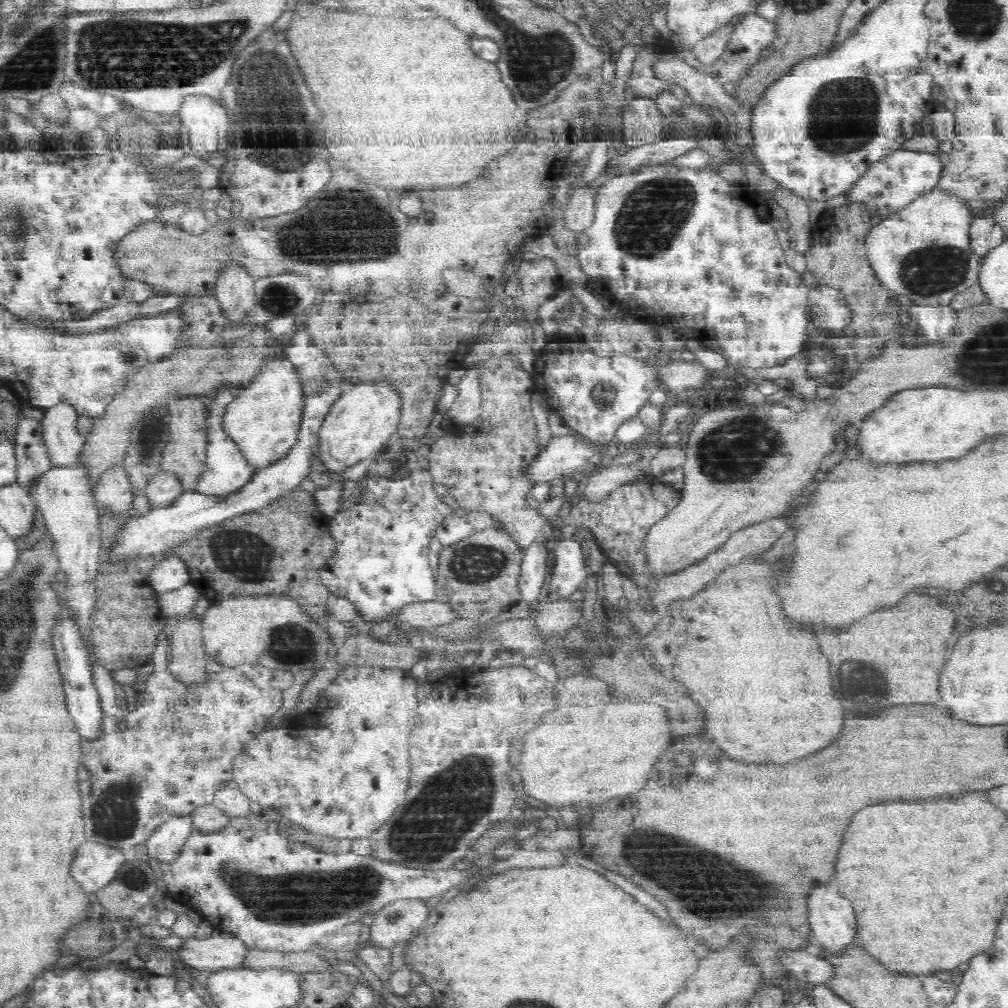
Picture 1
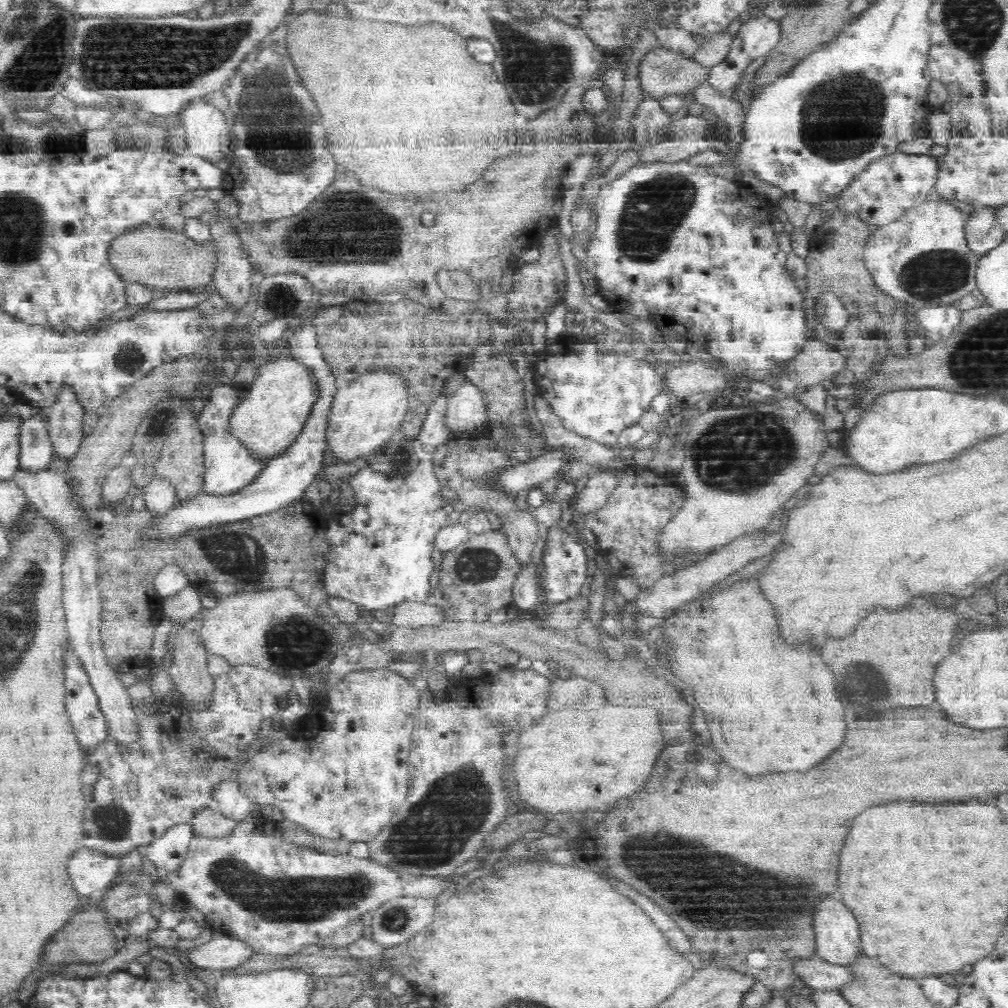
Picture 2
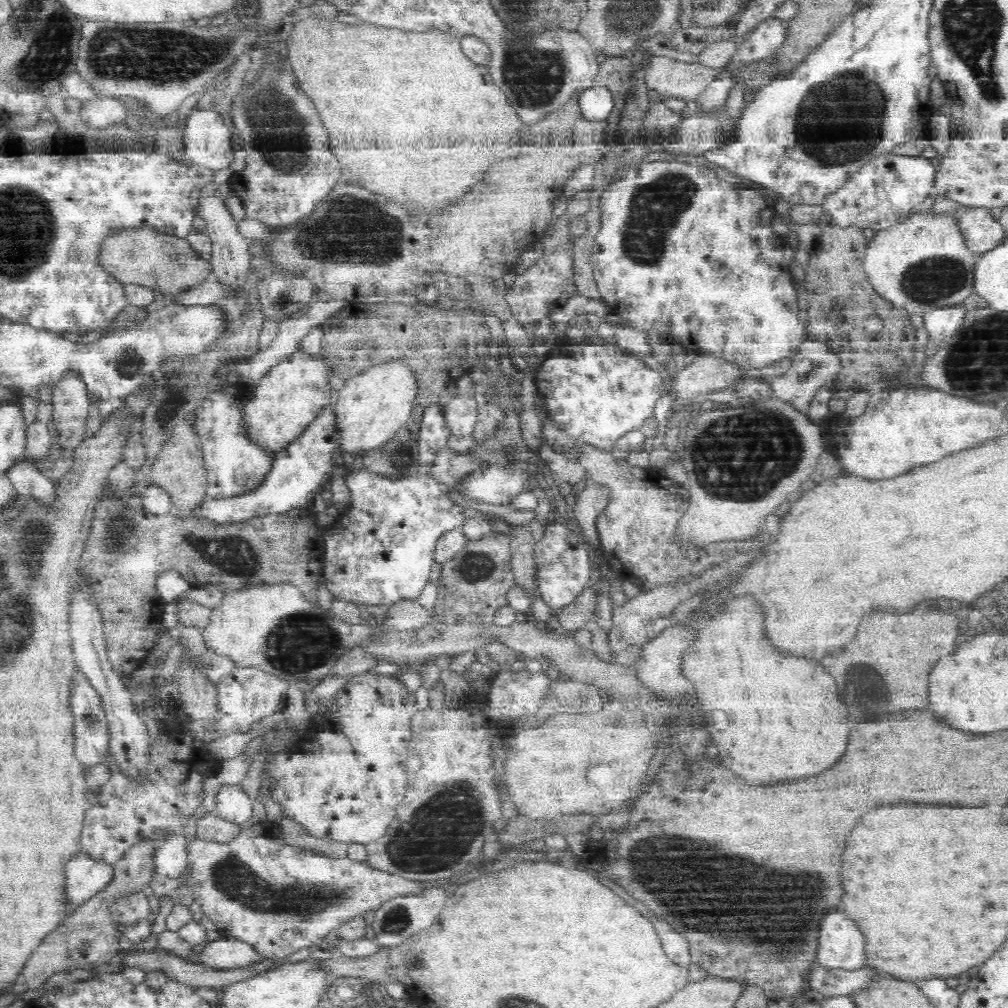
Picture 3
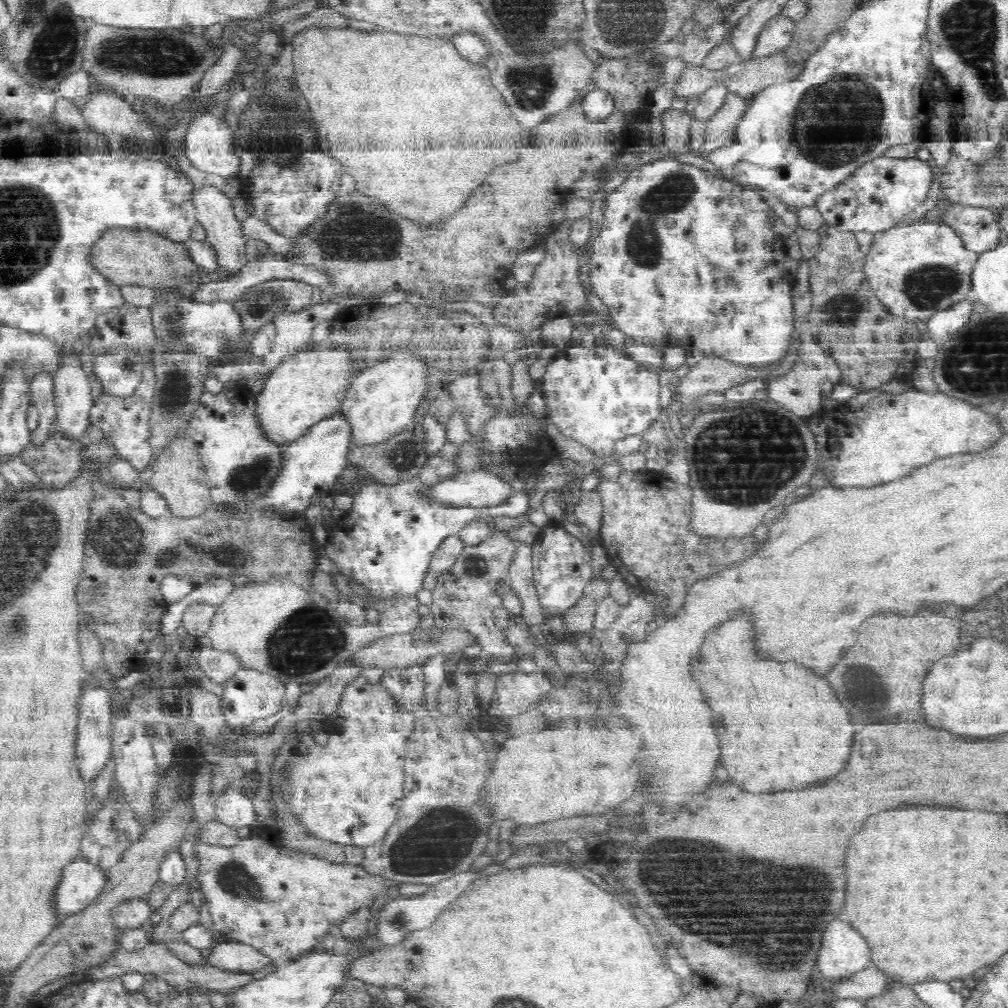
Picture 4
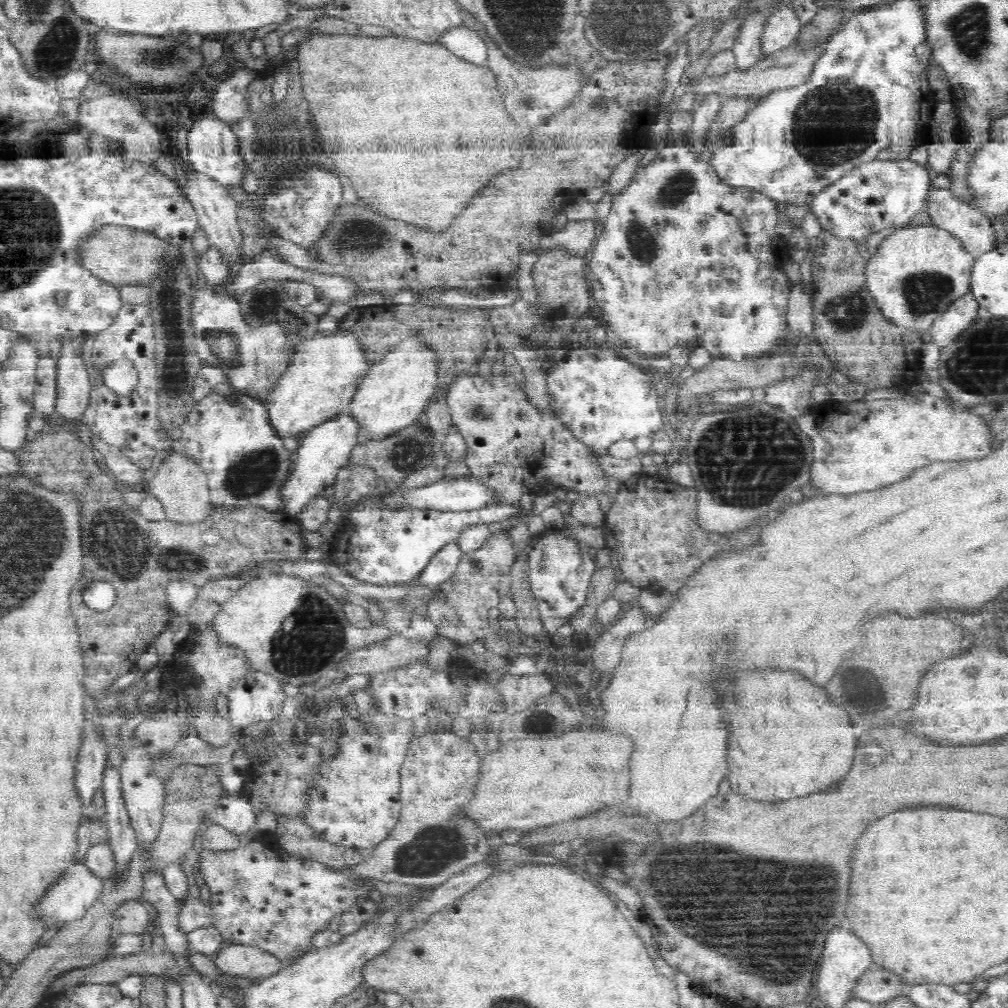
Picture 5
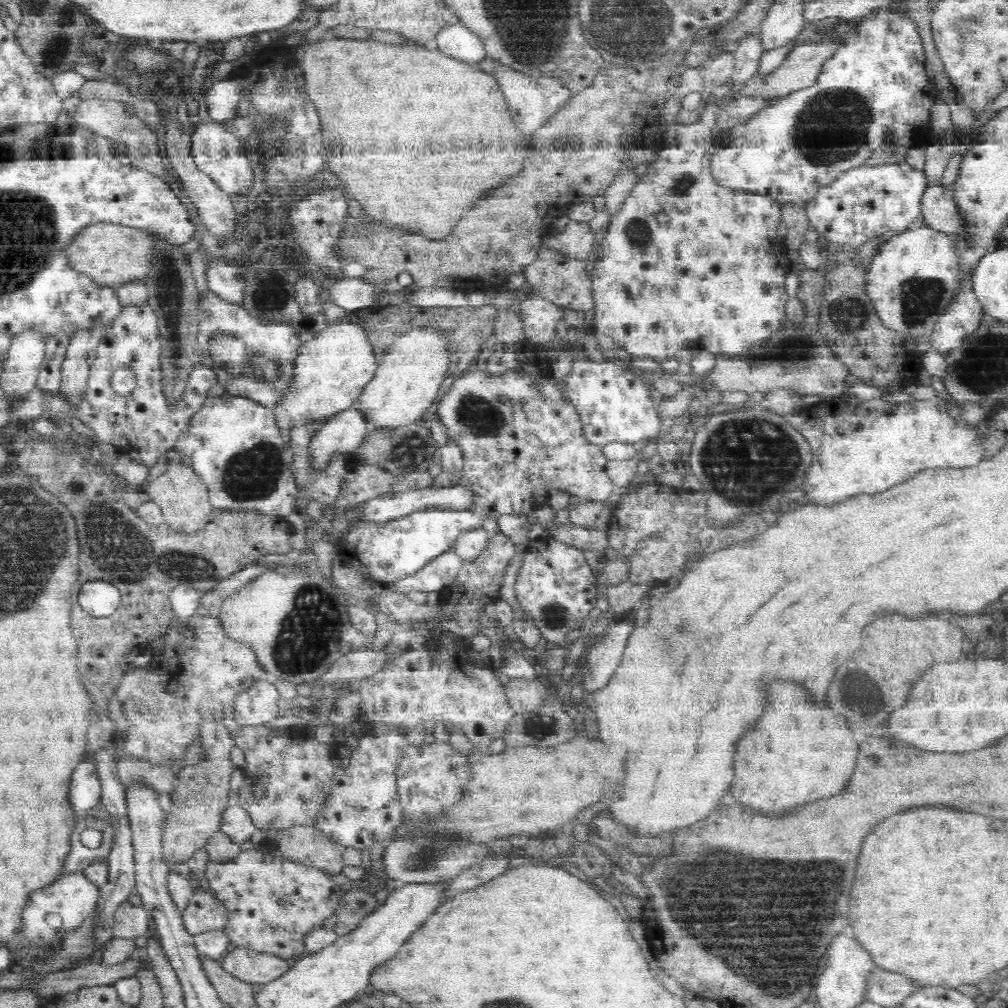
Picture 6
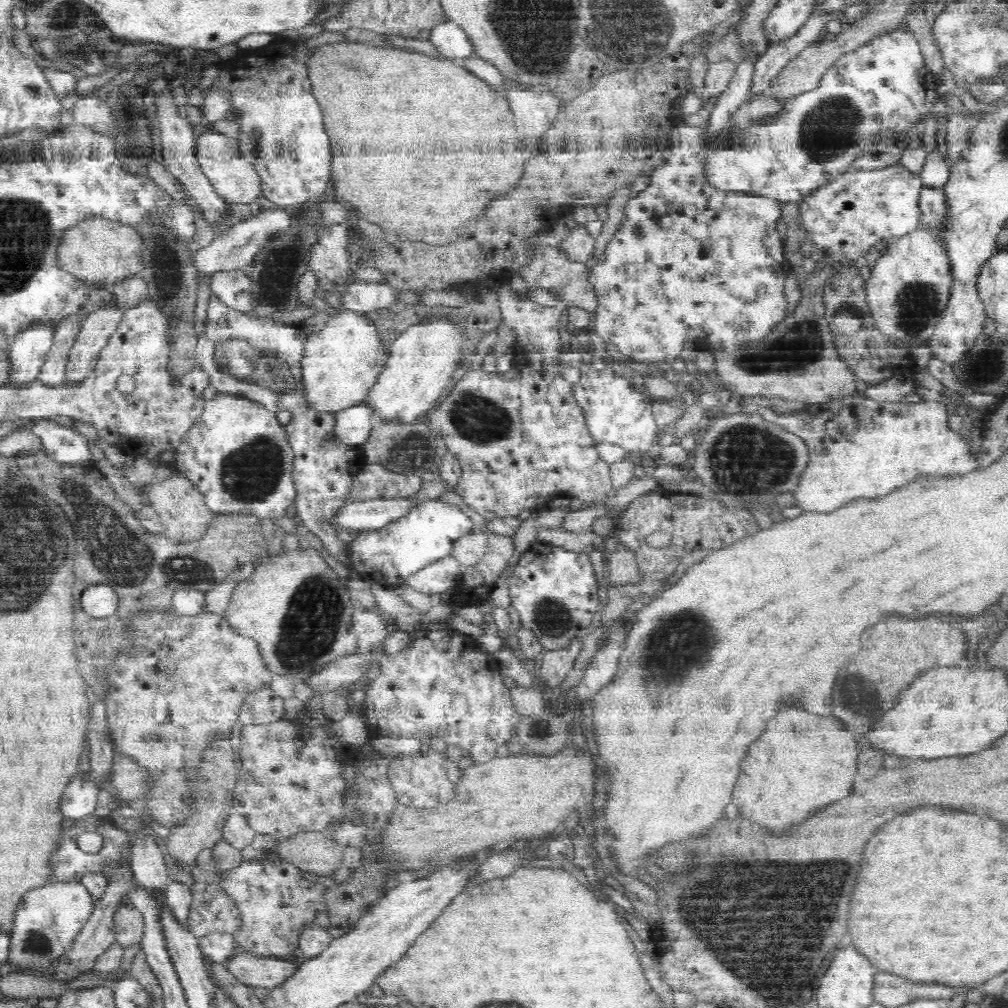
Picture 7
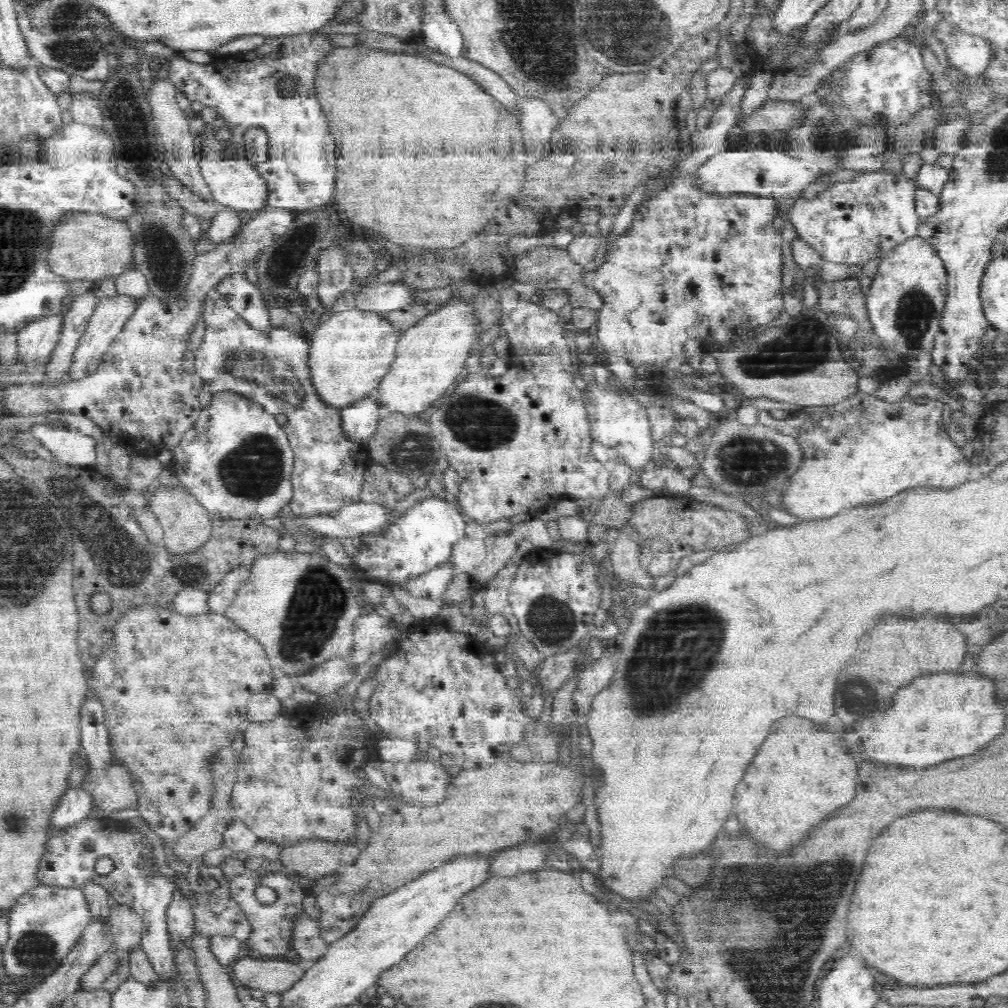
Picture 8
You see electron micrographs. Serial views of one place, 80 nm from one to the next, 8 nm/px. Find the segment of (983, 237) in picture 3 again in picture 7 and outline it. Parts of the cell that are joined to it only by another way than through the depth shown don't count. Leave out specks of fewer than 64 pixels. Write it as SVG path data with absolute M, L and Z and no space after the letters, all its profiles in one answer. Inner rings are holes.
M925 187L920 194L920 225L941 233L948 228L949 203L946 188Z

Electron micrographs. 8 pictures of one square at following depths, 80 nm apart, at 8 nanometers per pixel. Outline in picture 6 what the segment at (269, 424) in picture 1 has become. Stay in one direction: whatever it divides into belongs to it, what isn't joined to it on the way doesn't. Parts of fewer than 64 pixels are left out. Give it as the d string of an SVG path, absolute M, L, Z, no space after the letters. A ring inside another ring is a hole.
M350 317L318 331L312 340L300 343L298 352L292 378L271 409L276 427L292 432L354 408L358 394L372 378L379 361L374 357L364 331Z

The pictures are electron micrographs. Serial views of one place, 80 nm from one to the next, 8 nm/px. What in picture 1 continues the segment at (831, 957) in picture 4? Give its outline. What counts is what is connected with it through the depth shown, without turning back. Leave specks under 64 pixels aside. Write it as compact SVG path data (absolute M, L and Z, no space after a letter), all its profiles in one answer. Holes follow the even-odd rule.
M818 884L806 892L810 928L821 946L840 950L856 936L856 920L850 900L830 884Z

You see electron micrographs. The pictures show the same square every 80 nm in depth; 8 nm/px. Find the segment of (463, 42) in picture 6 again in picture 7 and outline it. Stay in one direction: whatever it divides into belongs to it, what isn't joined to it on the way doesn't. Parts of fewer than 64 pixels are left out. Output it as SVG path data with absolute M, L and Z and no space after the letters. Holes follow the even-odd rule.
M452 21L438 25L429 40L444 57L460 61L465 58L478 57L474 41L467 35L466 29Z

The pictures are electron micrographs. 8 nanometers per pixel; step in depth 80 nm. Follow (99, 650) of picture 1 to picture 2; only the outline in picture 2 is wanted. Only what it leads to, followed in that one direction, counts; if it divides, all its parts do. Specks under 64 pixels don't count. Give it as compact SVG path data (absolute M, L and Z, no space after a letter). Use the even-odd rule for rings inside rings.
M305 494L298 496L292 504L274 508L264 514L256 514L250 518L234 520L234 522L214 525L202 530L195 530L177 538L176 541L162 541L150 543L145 547L140 545L138 536L140 530L154 518L154 511L134 511L126 509L97 509L93 514L95 520L95 539L99 548L98 574L99 591L101 594L102 618L110 618L102 622L99 636L103 653L109 666L117 674L126 689L135 716L154 706L152 704L152 690L148 681L152 678L151 670L155 667L151 659L155 626L159 625L162 616L162 597L153 587L153 578L166 564L177 564L187 574L190 584L201 595L212 595L214 598L240 594L240 592L262 592L265 590L292 589L304 604L316 611L326 602L327 590L322 582L322 572L329 556L331 542L327 539L326 529L328 521L314 503Z

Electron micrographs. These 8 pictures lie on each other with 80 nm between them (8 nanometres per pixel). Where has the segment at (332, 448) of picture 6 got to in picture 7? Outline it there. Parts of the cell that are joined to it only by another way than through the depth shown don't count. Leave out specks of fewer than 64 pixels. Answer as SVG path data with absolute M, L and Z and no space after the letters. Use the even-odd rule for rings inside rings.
M362 403L336 413L328 434L324 434L324 438L321 439L325 444L324 449L344 446L357 451L372 432L370 416L372 412Z

